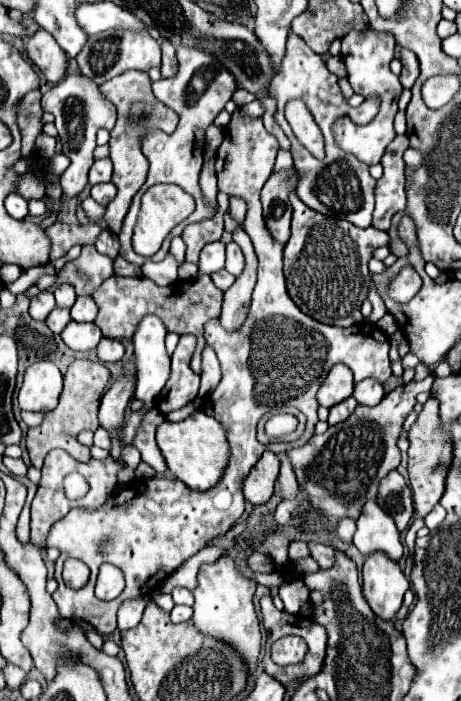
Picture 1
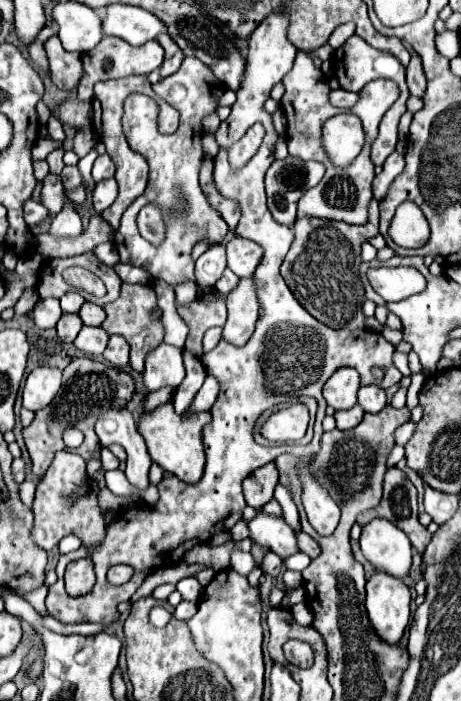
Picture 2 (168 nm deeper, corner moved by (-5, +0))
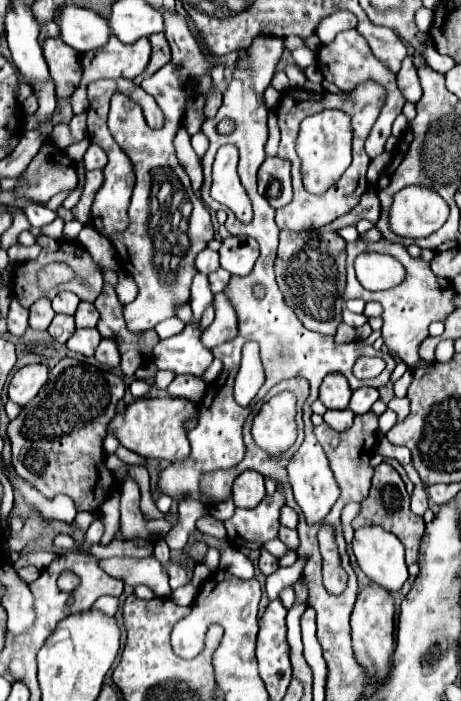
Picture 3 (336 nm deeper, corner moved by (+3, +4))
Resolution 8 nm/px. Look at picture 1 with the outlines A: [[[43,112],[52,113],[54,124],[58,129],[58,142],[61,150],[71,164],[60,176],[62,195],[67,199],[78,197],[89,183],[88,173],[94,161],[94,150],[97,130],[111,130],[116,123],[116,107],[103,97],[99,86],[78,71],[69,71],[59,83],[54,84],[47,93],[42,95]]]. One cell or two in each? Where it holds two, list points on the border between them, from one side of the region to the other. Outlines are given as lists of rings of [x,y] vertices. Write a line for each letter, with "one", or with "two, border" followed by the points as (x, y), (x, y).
A: one

